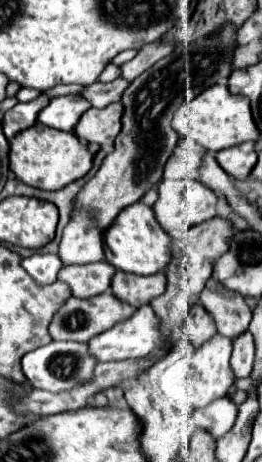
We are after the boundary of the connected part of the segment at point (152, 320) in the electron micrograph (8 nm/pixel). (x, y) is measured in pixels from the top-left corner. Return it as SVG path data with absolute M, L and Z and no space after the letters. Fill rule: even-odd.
M146 304L138 308L130 318L90 338L88 348L96 362L112 362L142 358L154 350L158 342L162 342L162 334L158 334L158 318Z

